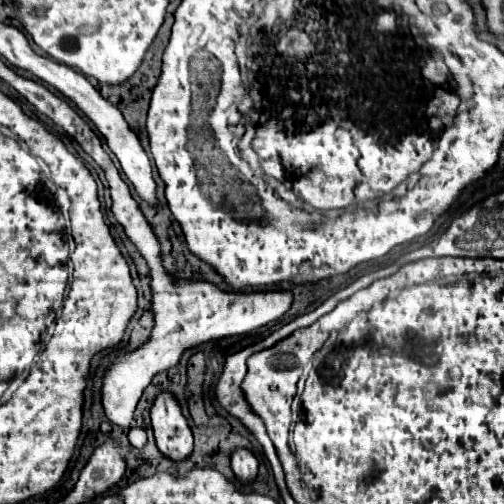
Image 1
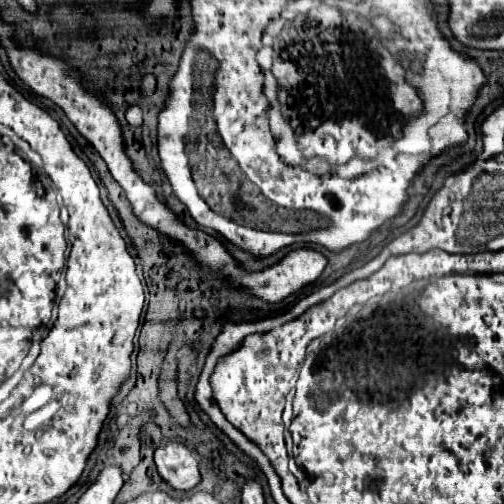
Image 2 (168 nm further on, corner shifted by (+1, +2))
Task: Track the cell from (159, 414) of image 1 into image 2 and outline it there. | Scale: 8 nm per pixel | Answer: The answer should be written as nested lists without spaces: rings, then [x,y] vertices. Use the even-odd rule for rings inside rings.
[[[169,442],[155,450],[159,476],[177,492],[189,492],[201,482],[199,464],[189,448],[179,442]]]

